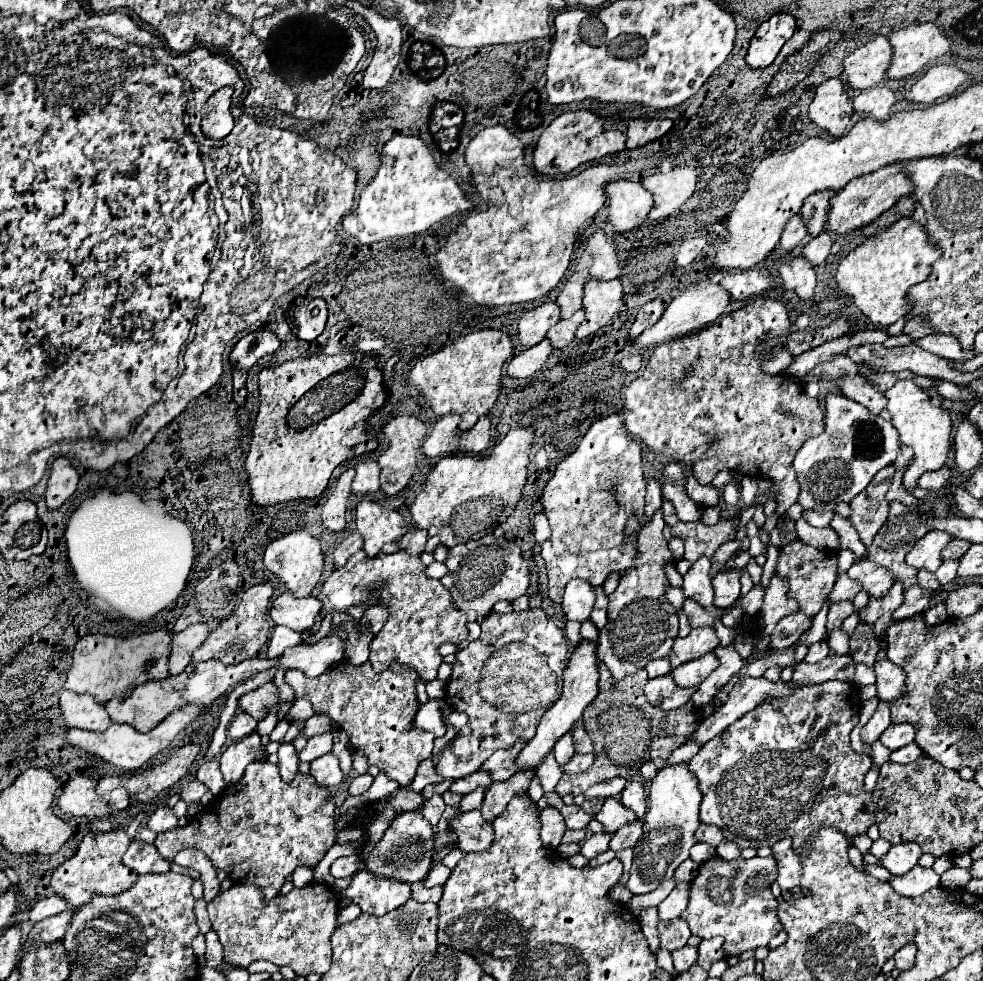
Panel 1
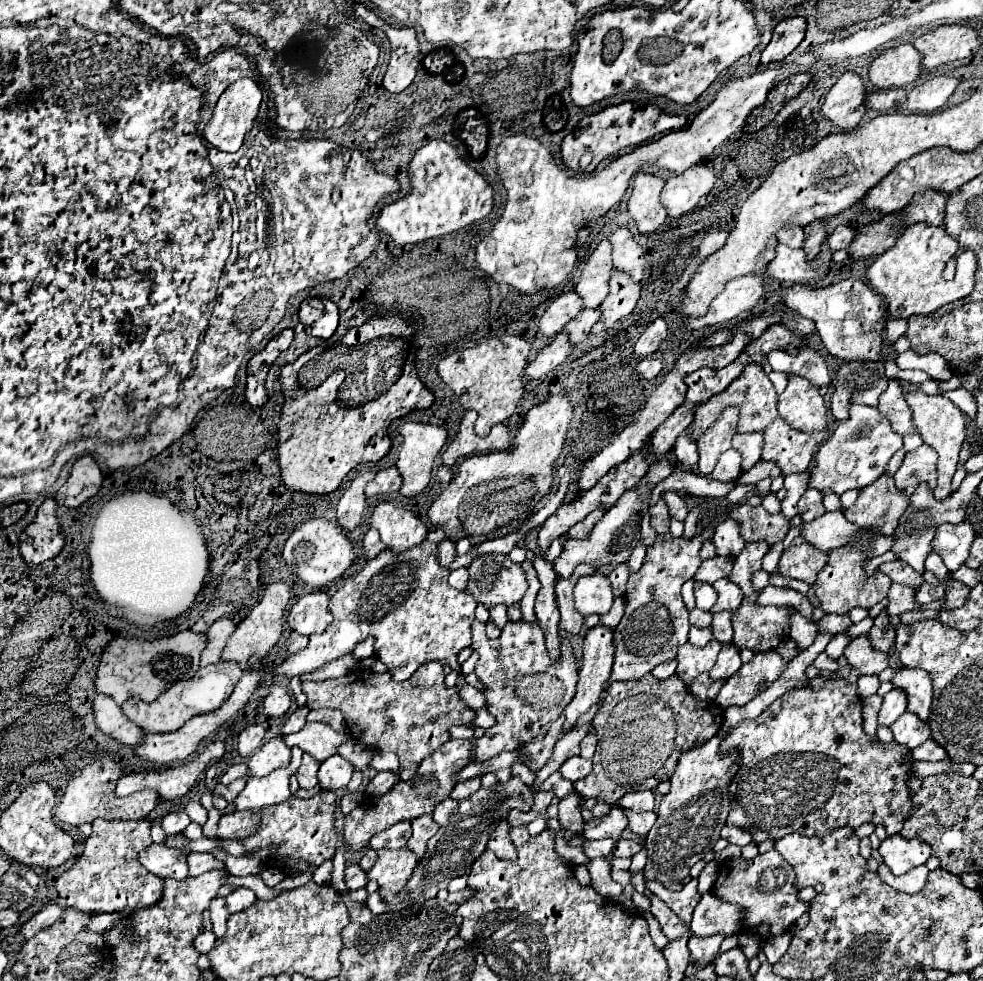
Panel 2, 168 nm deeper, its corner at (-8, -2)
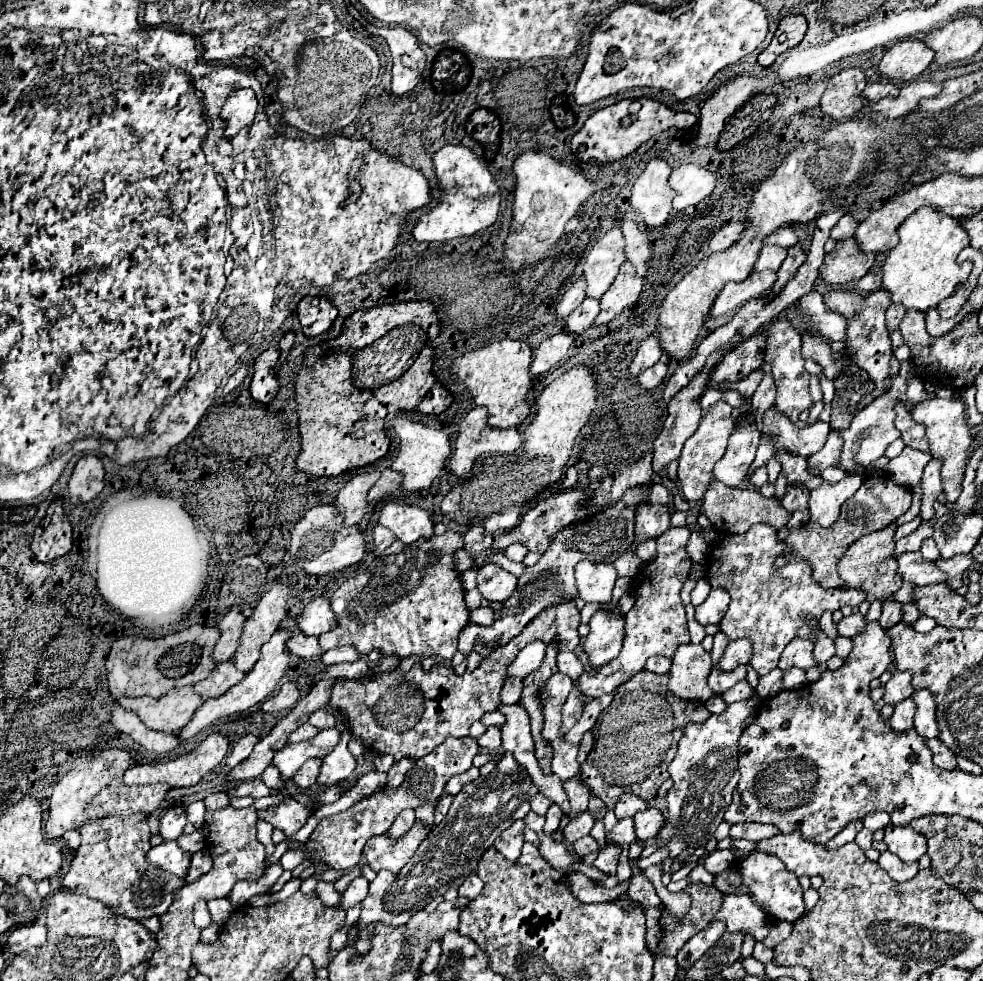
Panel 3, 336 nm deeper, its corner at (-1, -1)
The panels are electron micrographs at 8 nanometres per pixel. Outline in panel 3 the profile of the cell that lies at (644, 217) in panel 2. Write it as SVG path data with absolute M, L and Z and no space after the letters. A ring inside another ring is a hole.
M652 159L646 169L642 171L642 175L636 179L634 187L632 187L632 195L630 195L630 205L642 215L646 227L658 227L662 225L670 211L672 211L672 189L668 187L668 177L670 177L672 169L668 163L664 163L662 159Z

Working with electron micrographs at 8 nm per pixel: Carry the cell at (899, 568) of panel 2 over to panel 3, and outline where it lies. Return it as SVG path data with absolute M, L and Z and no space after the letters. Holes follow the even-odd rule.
M904 553L896 557L896 561L898 561L898 575L914 585L932 585L942 583L946 579L946 573L940 571L934 563L924 561L920 553Z

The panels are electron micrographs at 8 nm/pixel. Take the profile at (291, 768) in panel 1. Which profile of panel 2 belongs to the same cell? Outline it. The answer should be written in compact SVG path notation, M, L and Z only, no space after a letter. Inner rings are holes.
M303 754L303 762L299 766L299 770L295 772L297 780L299 780L299 788L313 788L319 784L317 780L317 770L319 770L321 762L315 762L315 758L311 758L309 754Z

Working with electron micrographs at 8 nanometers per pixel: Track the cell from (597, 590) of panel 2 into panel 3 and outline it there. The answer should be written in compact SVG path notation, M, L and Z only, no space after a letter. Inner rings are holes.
M580 561L576 565L576 585L578 597L584 603L608 605L612 601L612 587L616 581L614 565Z

